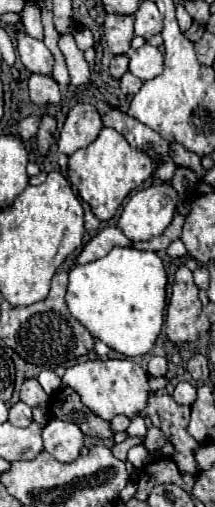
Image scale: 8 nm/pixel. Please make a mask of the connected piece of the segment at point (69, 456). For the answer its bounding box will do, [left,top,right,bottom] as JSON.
[43,420,83,462]

